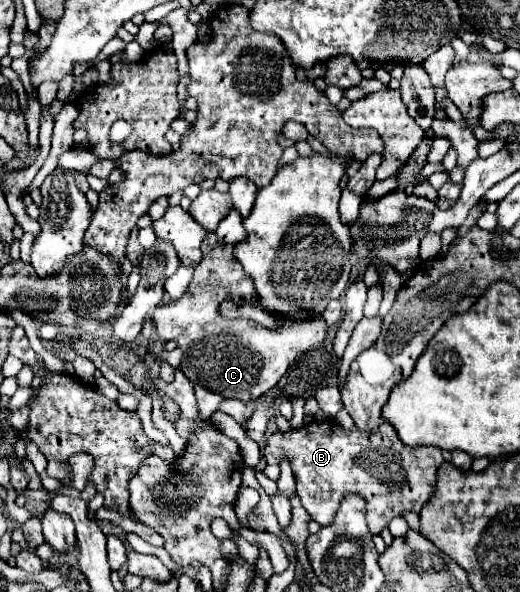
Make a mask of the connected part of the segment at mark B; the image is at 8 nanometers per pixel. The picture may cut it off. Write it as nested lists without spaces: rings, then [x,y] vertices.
[[[381,419],[377,431],[359,431],[357,427],[347,431],[335,421],[313,421],[309,425],[303,425],[301,429],[289,431],[289,433],[275,431],[267,441],[263,457],[269,465],[279,463],[281,457],[287,457],[291,461],[301,503],[307,509],[307,513],[311,515],[311,519],[315,519],[323,527],[327,523],[331,523],[331,519],[335,517],[335,511],[339,507],[339,499],[343,497],[343,493],[347,493],[347,491],[363,493],[363,497],[367,499],[367,525],[371,527],[373,535],[379,535],[389,525],[389,521],[393,517],[399,517],[405,511],[421,513],[423,505],[435,493],[437,469],[443,463],[441,451],[435,447],[407,447],[397,437],[395,427],[391,423],[387,423],[385,419]]]

